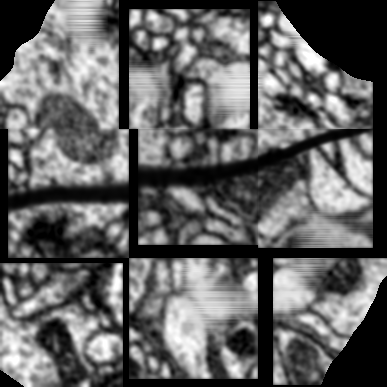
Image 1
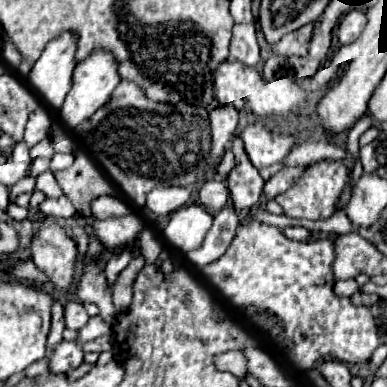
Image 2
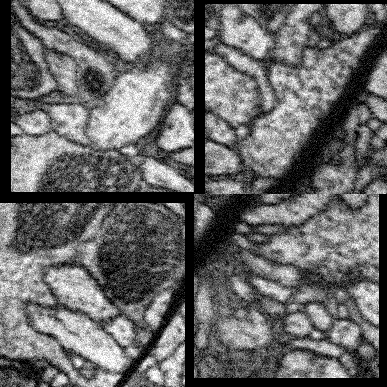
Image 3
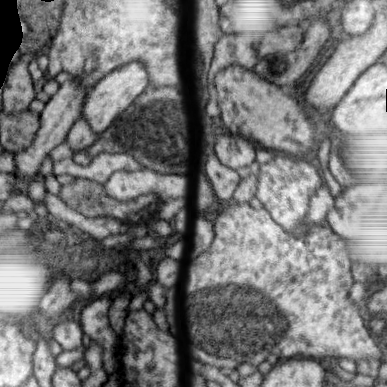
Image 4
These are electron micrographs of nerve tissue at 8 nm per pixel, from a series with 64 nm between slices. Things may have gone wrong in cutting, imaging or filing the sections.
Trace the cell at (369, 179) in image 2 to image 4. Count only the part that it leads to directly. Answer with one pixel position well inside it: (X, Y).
(346, 221)

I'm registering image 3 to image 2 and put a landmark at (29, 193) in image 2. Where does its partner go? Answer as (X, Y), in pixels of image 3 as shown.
(177, 383)

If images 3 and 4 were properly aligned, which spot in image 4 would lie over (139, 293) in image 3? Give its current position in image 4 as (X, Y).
(123, 141)

